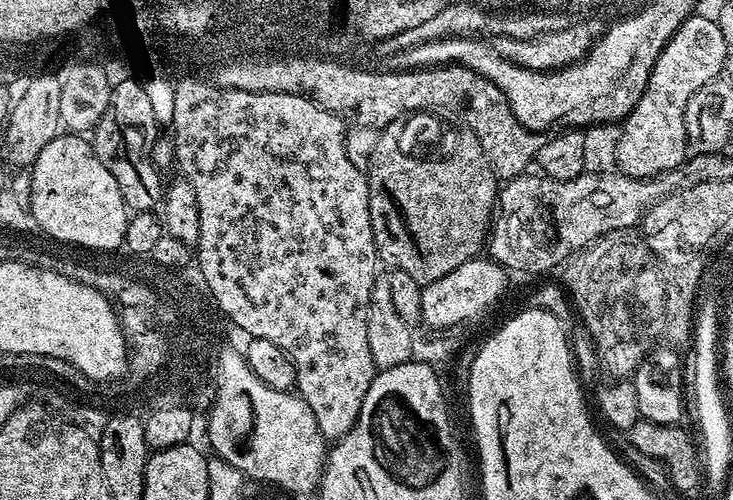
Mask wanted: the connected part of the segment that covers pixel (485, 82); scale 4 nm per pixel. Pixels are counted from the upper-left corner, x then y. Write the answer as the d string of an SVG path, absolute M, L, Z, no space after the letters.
M457 64L445 68L423 68L417 72L380 70L380 78L388 80L390 114L394 112L392 117L395 120L404 120L417 112L430 112L440 117L445 125L465 128L460 130L482 142L497 177L511 178L527 173L533 167L539 148L546 141L541 133L531 132L522 126L522 122L514 118L514 110L510 110L506 94L502 94L490 78L482 78L482 74L474 74L474 70L466 70Z

